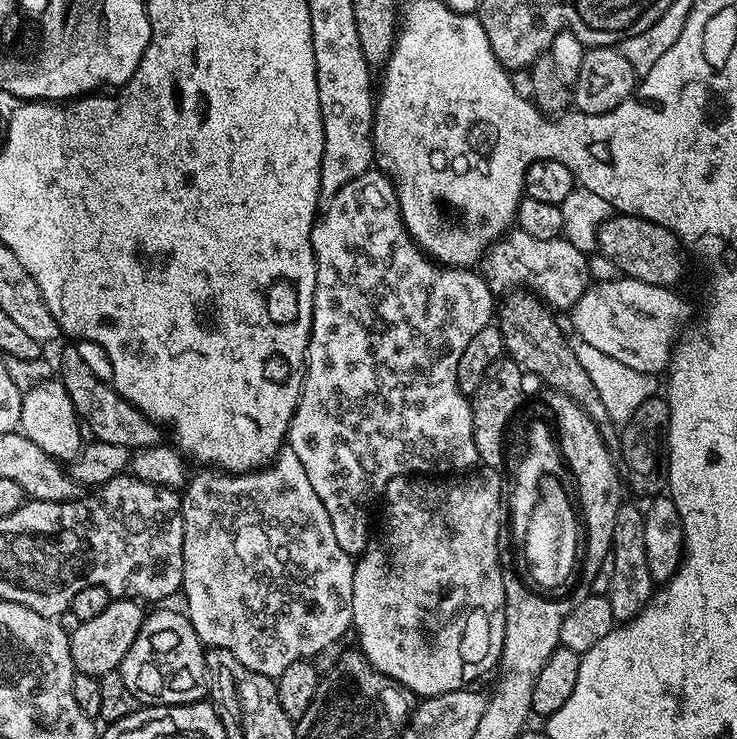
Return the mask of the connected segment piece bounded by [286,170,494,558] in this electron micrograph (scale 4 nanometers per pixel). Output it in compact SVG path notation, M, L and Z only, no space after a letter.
M369 170L358 174L354 182L346 182L346 186L342 186L338 194L330 197L327 204L318 222L312 225L312 249L316 259L312 333L308 343L308 362L304 369L302 394L288 427L286 444L294 450L294 454L298 454L306 470L306 478L310 478L310 486L314 486L318 498L322 498L322 506L326 506L326 514L330 514L338 546L342 546L348 556L356 558L370 543L368 515L375 504L377 507L391 480L399 476L411 477L413 474L460 474L477 467L472 405L469 397L458 390L458 358L462 358L462 350L466 350L470 338L474 338L474 334L478 334L478 330L482 330L487 324L493 323L494 294L479 271L472 268L441 267L413 242L400 213L396 185L383 172Z

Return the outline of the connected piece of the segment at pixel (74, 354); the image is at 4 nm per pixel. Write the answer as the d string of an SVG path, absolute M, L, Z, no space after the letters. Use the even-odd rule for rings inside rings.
M68 348L58 361L58 380L64 383L64 392L72 399L71 411L80 417L83 427L102 442L114 442L114 446L126 446L130 450L154 447L161 443L161 429L146 414L137 410L130 401L118 395L107 379L99 380L96 372L80 357L76 348Z

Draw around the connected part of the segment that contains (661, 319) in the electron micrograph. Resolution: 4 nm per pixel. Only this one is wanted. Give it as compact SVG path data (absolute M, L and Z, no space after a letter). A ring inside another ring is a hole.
M616 279L620 280L600 280L597 284L595 281L585 290L582 298L578 298L578 302L570 309L572 328L580 335L579 339L583 343L602 350L602 354L610 354L610 358L618 358L618 362L622 362L622 366L630 366L630 370L663 373L672 360L672 349L676 347L682 326L689 323L688 308L683 298L672 288L654 286L641 280Z

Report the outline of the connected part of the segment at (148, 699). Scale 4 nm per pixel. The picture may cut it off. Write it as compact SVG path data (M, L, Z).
M160 606L157 612L149 611L144 625L134 638L134 646L118 669L122 682L141 705L199 704L209 695L210 681L204 653L206 645L198 638L194 626L183 611Z

